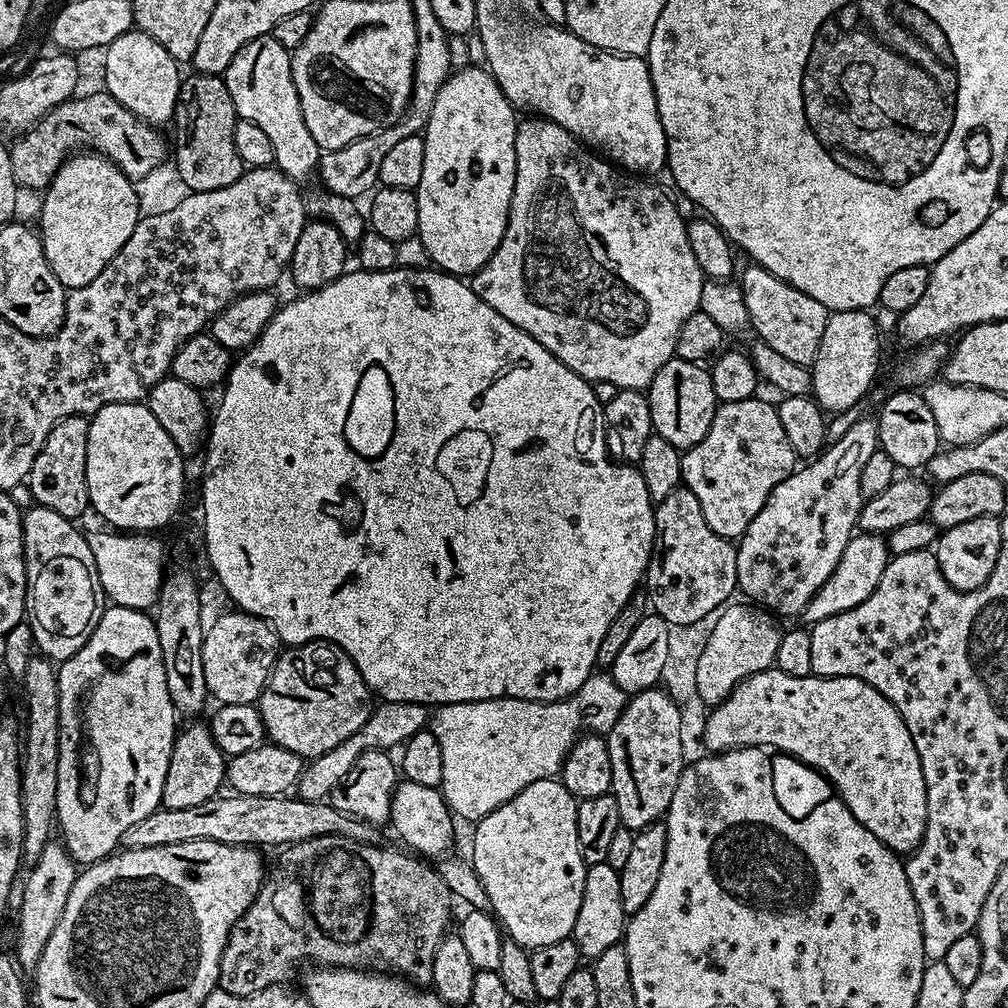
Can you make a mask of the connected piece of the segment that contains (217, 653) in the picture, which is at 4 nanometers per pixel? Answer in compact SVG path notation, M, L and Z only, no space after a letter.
M231 610L209 623L203 640L203 670L209 695L220 704L255 703L264 690L280 650L273 625L248 612Z

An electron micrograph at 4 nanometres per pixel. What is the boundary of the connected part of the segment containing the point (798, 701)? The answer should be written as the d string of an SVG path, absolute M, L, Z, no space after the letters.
M775 666L764 672L754 673L747 680L741 681L722 703L717 704L707 713L704 742L709 753L763 746L765 749L775 750L777 753L788 753L789 756L795 756L800 760L801 765L808 765L823 773L828 784L834 789L835 795L843 800L850 810L850 814L854 814L854 818L858 818L858 822L862 822L862 826L866 826L866 830L870 830L870 834L874 834L874 838L881 840L887 848L891 848L897 854L911 854L922 842L926 830L928 799L926 798L926 782L922 774L922 762L918 758L914 738L910 738L910 730L906 730L906 722L902 718L902 714L898 714L898 710L891 702L882 694L878 694L878 690L874 690L874 686L870 686L858 678L850 678L849 676L791 676Z

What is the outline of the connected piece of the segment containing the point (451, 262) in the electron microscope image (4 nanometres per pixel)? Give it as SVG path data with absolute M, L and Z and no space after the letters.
M465 67L461 72L459 70L453 71L442 86L442 90L438 90L438 98L434 98L434 110L430 110L430 118L422 133L426 146L426 162L422 162L422 182L418 182L418 186L414 189L418 202L418 230L416 235L419 236L422 246L426 246L429 261L439 271L446 272L449 276L461 278L471 277L482 266L486 266L486 262L490 262L494 250L498 250L498 246L506 234L506 222L510 214L514 182L516 181L516 126L518 123L517 109L513 108L512 103L506 98L506 94L502 94L498 82L493 78L487 67Z

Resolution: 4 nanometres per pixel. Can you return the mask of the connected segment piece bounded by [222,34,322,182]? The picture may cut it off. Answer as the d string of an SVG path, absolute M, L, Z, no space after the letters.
M270 34L259 36L239 52L222 75L226 90L230 90L230 98L234 98L237 117L254 122L254 126L259 126L270 137L274 145L275 167L297 182L304 182L311 172L313 175L322 150L306 127L306 118L302 118L289 49L282 47Z

